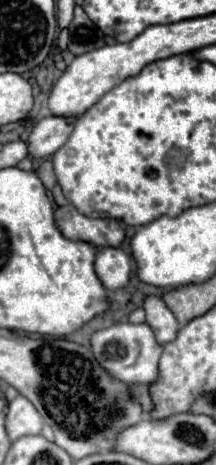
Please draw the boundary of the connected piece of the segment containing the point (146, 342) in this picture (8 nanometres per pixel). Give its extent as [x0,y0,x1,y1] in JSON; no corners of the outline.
[91,322,163,384]

